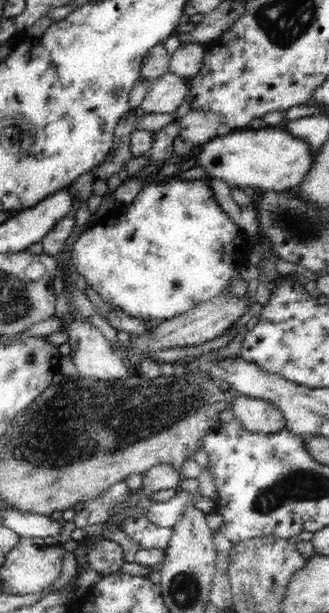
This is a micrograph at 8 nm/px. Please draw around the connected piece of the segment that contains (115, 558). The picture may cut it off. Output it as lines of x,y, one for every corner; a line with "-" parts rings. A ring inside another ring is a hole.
93,537
89,539
83,544
87,552
86,564
104,577
112,572
120,571
125,563
121,547
113,541
98,541

